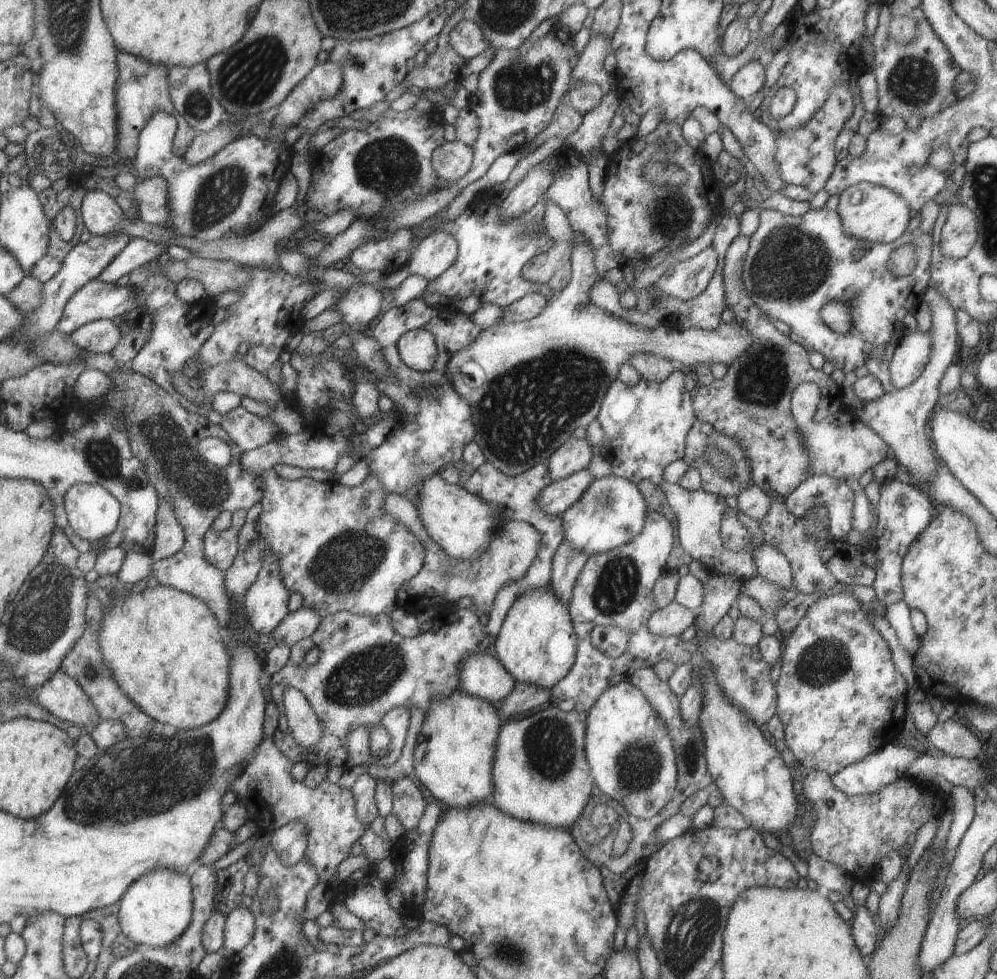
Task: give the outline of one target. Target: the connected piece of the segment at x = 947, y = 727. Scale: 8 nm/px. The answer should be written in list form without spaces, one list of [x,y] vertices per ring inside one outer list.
[[[959,720],[937,723],[928,735],[926,746],[956,759],[974,759],[981,754],[981,741]]]

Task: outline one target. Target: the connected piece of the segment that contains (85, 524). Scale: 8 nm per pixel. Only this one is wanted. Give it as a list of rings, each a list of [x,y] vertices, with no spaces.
[[[73,484],[64,495],[64,510],[72,533],[88,543],[99,543],[117,526],[120,505],[117,500],[99,484]]]

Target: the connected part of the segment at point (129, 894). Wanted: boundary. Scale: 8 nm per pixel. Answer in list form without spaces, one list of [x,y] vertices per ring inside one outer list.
[[[155,868],[153,872],[139,876],[129,884],[118,904],[117,918],[123,936],[136,946],[165,948],[169,942],[177,940],[177,936],[181,936],[189,926],[192,912],[190,878],[167,868]]]

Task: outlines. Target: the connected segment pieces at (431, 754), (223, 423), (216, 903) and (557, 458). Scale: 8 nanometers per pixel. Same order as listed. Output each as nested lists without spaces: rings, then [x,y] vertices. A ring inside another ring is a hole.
[[[455,689],[449,698],[433,700],[415,738],[412,771],[417,780],[447,808],[469,808],[489,802],[493,794],[491,766],[499,727],[496,708],[467,692]]]
[[[240,405],[221,414],[218,425],[243,452],[273,442],[283,434],[271,422],[246,412]]]
[[[239,858],[235,864],[215,872],[217,882],[215,882],[212,909],[223,914],[223,917],[242,903],[243,877],[247,874],[249,865],[248,859]]]
[[[585,438],[565,439],[545,463],[551,479],[559,480],[587,469],[593,456],[593,447]]]

